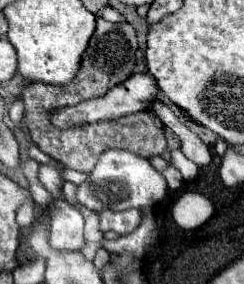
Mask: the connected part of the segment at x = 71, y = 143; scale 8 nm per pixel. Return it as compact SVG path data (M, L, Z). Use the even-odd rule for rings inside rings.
M97 18L97 28L89 40L87 50L81 56L81 66L77 76L63 86L53 86L45 82L31 82L23 88L23 102L25 102L25 126L33 142L53 160L61 162L65 168L77 172L91 172L97 164L97 158L107 148L121 148L135 152L143 158L161 156L167 148L163 136L163 122L155 114L129 114L117 120L101 120L91 124L73 126L71 130L61 130L51 124L51 114L57 108L75 106L79 102L101 98L105 92L129 78L137 64L137 36L131 24L111 24L105 18ZM99 42L99 44L97 44Z

